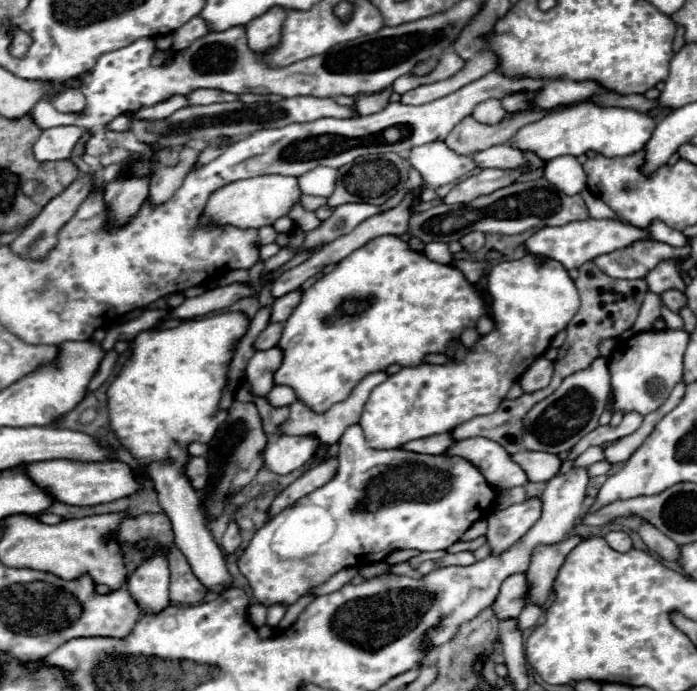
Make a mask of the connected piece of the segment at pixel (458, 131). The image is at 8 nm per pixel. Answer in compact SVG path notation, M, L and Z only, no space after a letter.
M518 113L512 117L512 121L500 121L496 125L482 125L474 121L472 117L462 119L452 133L444 139L448 149L454 153L472 157L472 153L478 153L480 149L488 149L492 145L502 145L508 143L508 139L524 125L532 121L540 121L540 117L546 117L548 113Z

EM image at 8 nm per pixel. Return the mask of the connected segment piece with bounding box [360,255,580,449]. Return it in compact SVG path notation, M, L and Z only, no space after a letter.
M530 255L494 265L488 273L488 295L492 297L494 329L478 339L462 363L404 367L370 393L360 417L368 445L396 449L408 441L448 433L464 421L494 413L516 379L548 349L552 337L566 329L580 307L568 271L556 261L536 265Z

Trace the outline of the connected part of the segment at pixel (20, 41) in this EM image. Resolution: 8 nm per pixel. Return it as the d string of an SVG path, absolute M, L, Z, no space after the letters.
M12 29L10 33L14 35L14 41L12 41L10 53L12 53L12 55L16 55L16 57L22 57L22 55L26 53L28 45L30 45L30 37L28 37L28 35L24 35L24 33L22 33L22 31L18 31L18 29Z

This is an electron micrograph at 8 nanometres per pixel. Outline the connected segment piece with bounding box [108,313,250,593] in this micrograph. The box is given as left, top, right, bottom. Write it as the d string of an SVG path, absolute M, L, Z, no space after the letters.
M220 313L212 317L182 321L180 325L164 331L142 331L134 339L136 345L134 345L132 359L124 365L122 373L108 389L110 425L118 435L118 439L122 441L122 445L128 447L130 453L136 457L136 461L148 469L154 481L158 503L162 511L168 513L168 519L172 521L174 545L184 553L192 573L210 593L220 593L232 587L232 577L226 569L220 547L216 545L212 533L206 527L198 493L190 487L190 481L184 475L184 463L188 459L186 447L190 441L208 443L214 437L218 425L226 419L226 411L218 411L218 401L226 385L226 369L234 355L232 343L246 333L248 323L250 321L242 313Z

